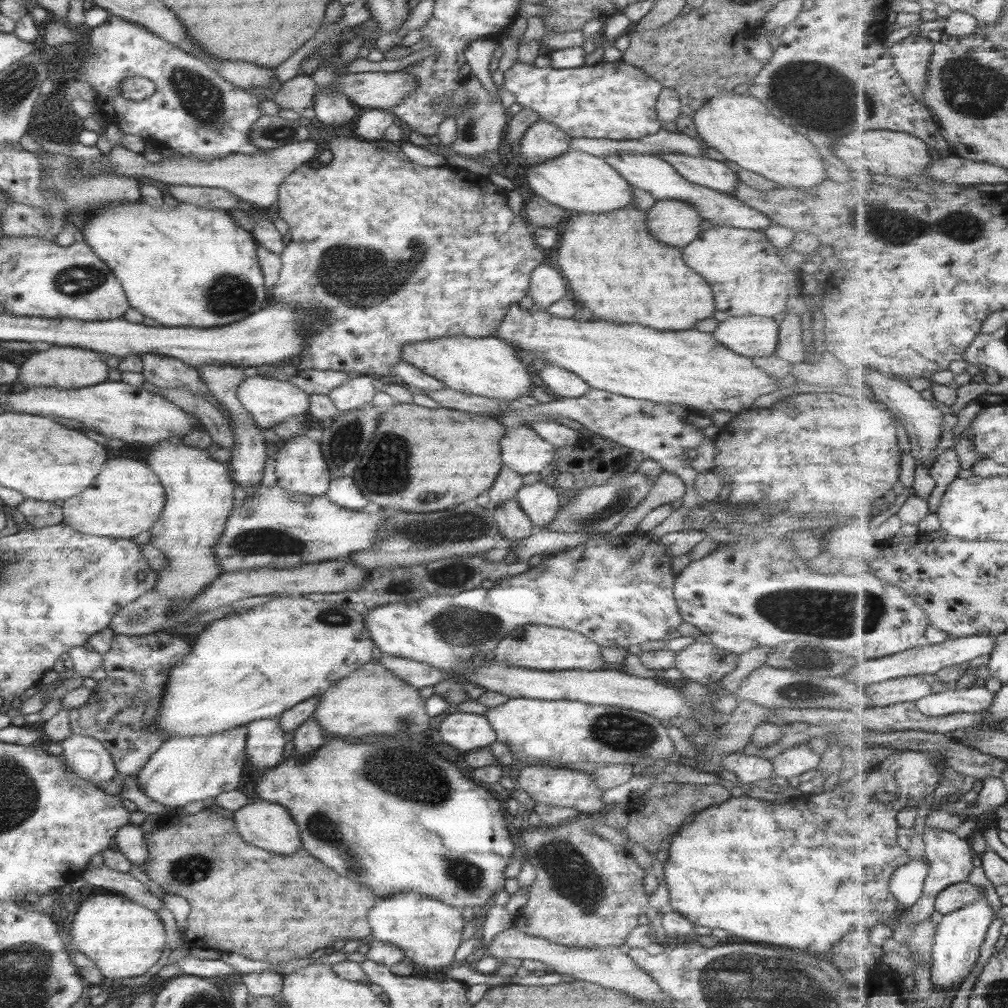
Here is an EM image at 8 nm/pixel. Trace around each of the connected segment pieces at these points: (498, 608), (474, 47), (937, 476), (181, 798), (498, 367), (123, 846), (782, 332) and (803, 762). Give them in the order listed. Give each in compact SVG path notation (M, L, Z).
M639 529L638 532L632 531L631 533L627 533L627 535L623 536L623 543L619 545L619 547L615 547L614 543L607 542L604 538L590 538L582 542L579 546L544 557L536 566L530 567L527 571L521 572L519 575L504 579L499 585L493 585L489 590L476 587L472 590L461 591L459 594L449 596L427 595L419 600L413 600L411 602L397 601L383 606L377 606L364 615L365 630L368 632L370 640L373 641L373 644L382 654L423 663L443 674L452 672L452 670L454 670L456 666L460 666L462 662L468 662L472 655L479 653L483 654L483 652L489 652L489 650L492 651L495 645L510 630L525 625L550 626L578 632L599 646L611 646L611 648L618 648L620 646L627 648L634 644L639 645L641 642L647 642L647 640L663 640L667 634L675 632L682 622L678 608L676 607L675 599L672 595L672 586L677 575L675 575L671 569L671 560L673 556L656 542L656 538L649 538L645 533L646 532L639 531Z
M473 40L466 46L464 61L470 66L471 74L475 75L481 87L491 95L496 95L497 86L491 79L491 67L494 62L492 59L493 48L497 41Z
M948 449L937 457L935 465L930 470L930 476L936 482L936 487L928 498L930 513L937 513L943 495L958 478L959 470L961 470L961 460L955 450Z
M245 726L229 728L221 733L181 735L165 739L135 773L138 788L151 800L174 812L179 811L187 802L211 801L219 793L236 788L246 760L245 739Z
M452 335L406 344L401 349L399 359L436 378L443 387L518 405L519 398L527 396L533 386L538 384L538 380L530 366L521 363L517 353L497 337L469 338Z
M129 824L120 826L114 832L113 842L130 863L136 864L142 870L147 854L142 828Z
M786 313L777 319L777 323L777 346L770 356L781 358L789 365L801 363L805 350L801 344L802 330L799 316Z
M805 744L783 749L770 759L770 763L774 776L788 779L815 769L819 759L819 750L814 751Z

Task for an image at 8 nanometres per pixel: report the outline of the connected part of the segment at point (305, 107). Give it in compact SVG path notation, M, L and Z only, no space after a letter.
M297 74L281 83L271 100L280 109L291 110L299 117L311 120L314 117L312 99L315 91L316 84L309 74Z

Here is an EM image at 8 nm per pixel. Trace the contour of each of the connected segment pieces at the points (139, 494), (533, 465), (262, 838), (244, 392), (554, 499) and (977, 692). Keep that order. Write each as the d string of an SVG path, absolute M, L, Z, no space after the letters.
M107 458L93 484L75 498L66 499L60 507L65 526L81 534L130 540L135 534L149 530L157 521L165 503L165 493L147 464L129 458Z
M529 425L507 428L499 441L502 467L521 477L540 473L552 464L554 449L541 439Z
M261 800L251 801L232 811L231 820L234 822L237 834L251 846L256 846L273 854L281 854L281 856L289 856L302 848L297 825L284 806Z
M271 375L245 377L236 388L236 397L241 408L250 414L254 424L261 429L269 429L286 418L305 413L308 407L307 395L293 386L293 383L279 381Z
M537 482L530 486L522 485L514 496L517 505L531 521L535 531L546 530L546 526L557 515L560 506L558 503L562 498L560 491L546 486L543 482Z
M985 683L975 684L966 689L946 690L931 693L929 696L917 700L915 704L927 716L947 716L958 712L981 712L989 710L994 705L996 692Z

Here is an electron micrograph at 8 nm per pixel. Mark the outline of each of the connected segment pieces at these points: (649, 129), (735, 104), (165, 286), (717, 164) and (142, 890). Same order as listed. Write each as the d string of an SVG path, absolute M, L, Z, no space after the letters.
M621 60L571 69L537 68L516 62L502 75L502 88L513 95L515 104L533 111L538 120L556 126L569 137L637 140L660 129L654 105L662 86Z
M731 91L709 98L692 116L697 136L739 168L770 180L775 186L805 190L825 178L824 162L808 138L765 111L759 101Z
M135 201L100 204L90 216L82 226L81 240L113 272L128 305L157 325L199 329L225 326L245 318L270 301L256 259L255 240L250 231L233 222L227 210L209 210L184 202L171 207L165 204L149 206Z
M673 152L656 154L656 156L666 160L685 180L715 192L732 194L739 181L737 175L720 161Z
M87 865L85 871L82 871L80 880L89 888L102 888L121 894L125 899L144 906L147 910L155 912L163 908L162 900L149 893L148 888L128 872L119 872L105 865L96 868Z

